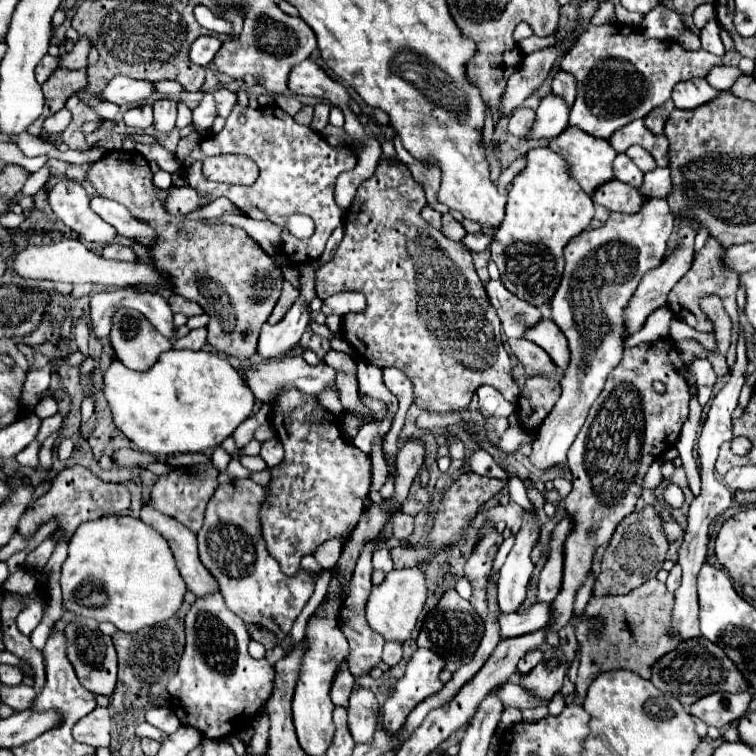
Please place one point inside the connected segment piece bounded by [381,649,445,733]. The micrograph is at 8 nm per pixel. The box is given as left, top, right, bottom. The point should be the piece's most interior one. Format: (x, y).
(421, 680)

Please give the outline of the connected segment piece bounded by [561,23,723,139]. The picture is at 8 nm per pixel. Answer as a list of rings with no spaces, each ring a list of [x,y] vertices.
[[[591,25],[563,57],[561,67],[575,75],[577,99],[571,115],[583,117],[583,131],[597,131],[597,139],[609,139],[619,127],[643,119],[651,109],[663,105],[679,81],[707,77],[723,59],[705,49],[687,51],[679,43],[645,39],[639,29],[629,25]]]

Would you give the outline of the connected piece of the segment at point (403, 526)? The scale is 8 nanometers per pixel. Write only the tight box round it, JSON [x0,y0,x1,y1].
[393,511,413,541]

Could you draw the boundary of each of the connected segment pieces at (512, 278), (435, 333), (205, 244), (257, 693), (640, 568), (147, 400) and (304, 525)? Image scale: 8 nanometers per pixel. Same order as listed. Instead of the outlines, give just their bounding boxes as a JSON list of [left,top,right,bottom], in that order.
[[491,147,593,307],[317,159,519,413],[89,151,283,359],[167,593,275,739],[593,505,669,595],[105,351,255,455],[259,391,371,577]]

